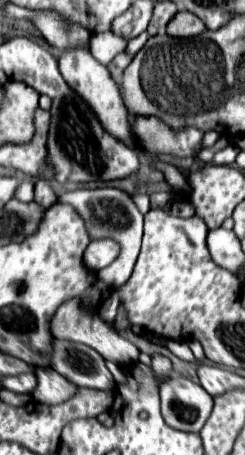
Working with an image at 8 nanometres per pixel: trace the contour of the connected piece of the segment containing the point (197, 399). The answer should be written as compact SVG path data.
M184 376L164 380L160 400L166 424L184 432L200 432L212 412L212 396L198 382Z

